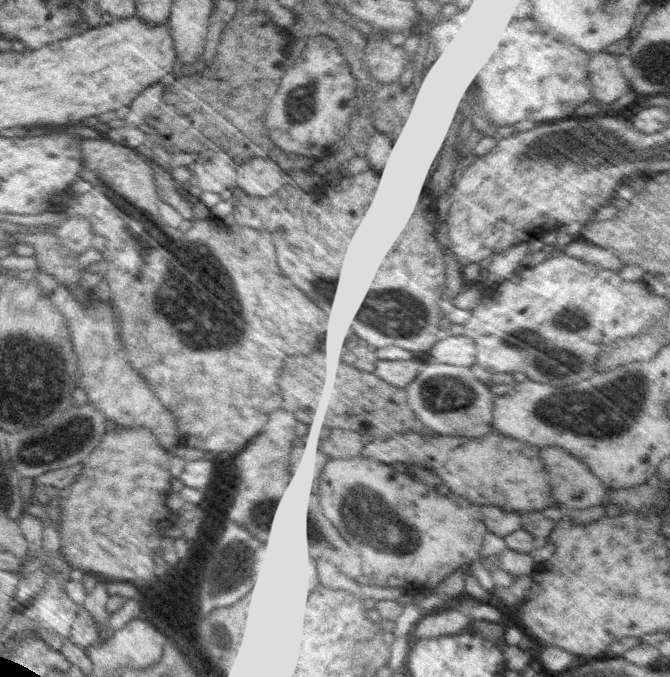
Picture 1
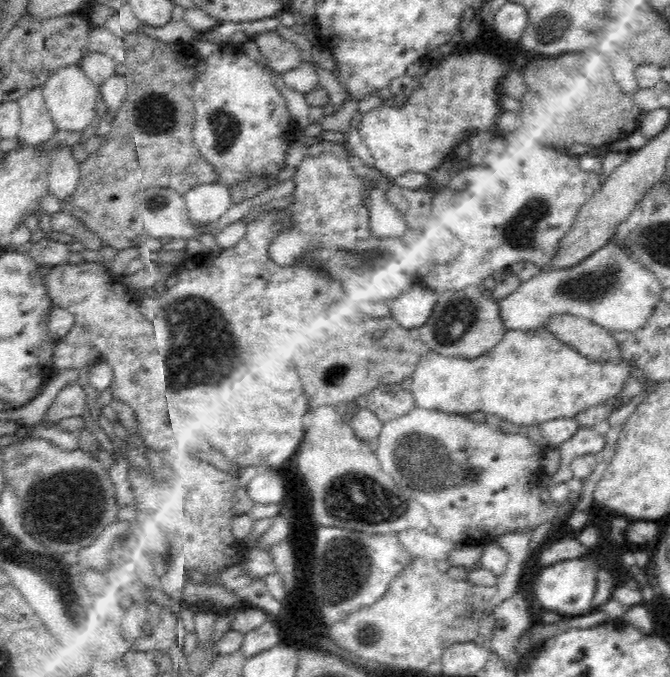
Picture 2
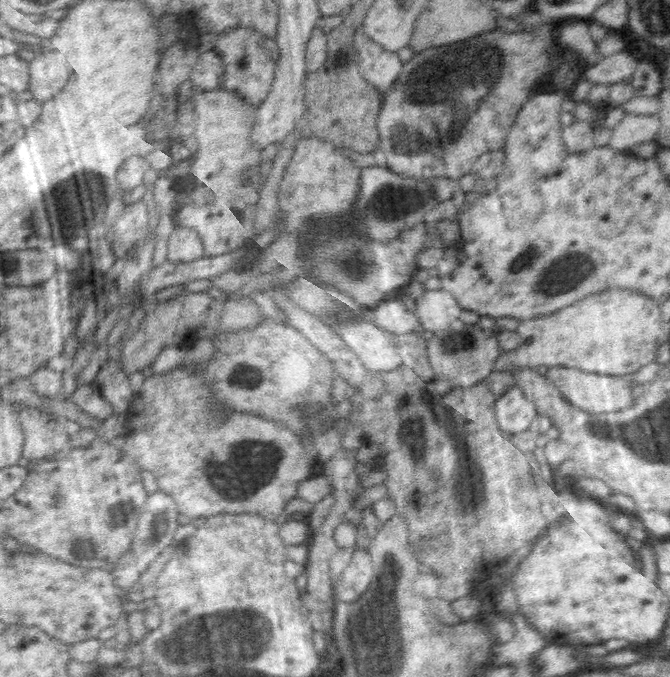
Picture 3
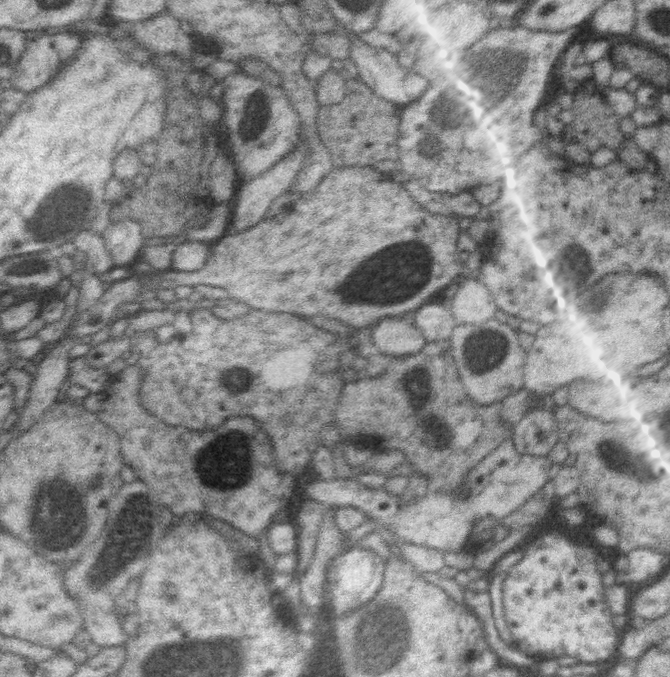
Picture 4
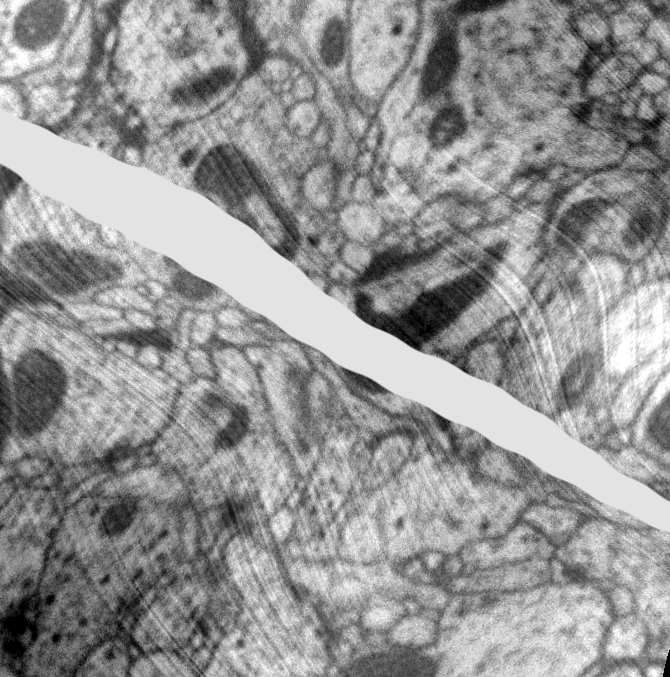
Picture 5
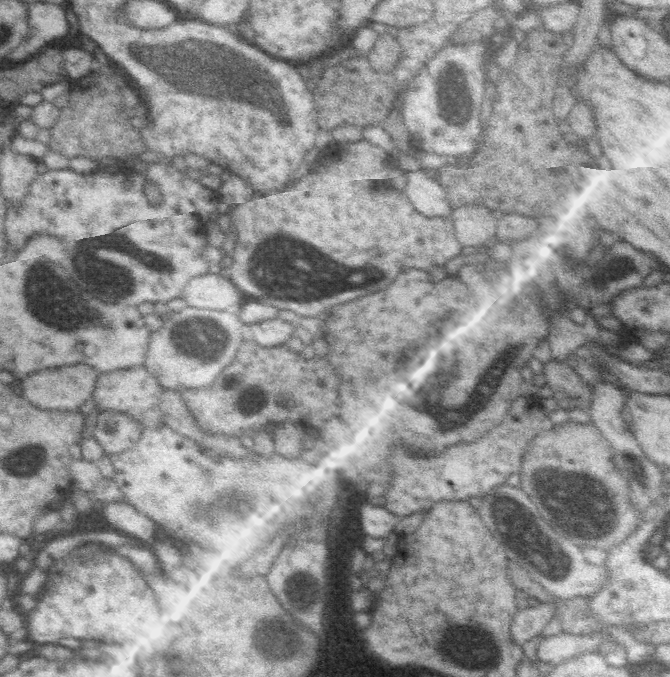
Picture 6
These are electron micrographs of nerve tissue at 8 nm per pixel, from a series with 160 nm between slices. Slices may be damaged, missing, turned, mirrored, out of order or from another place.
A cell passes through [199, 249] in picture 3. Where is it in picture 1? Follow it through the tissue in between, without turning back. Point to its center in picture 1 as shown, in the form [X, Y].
[215, 170]

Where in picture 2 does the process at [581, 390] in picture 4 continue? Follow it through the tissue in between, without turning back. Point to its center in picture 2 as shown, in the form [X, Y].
[598, 345]

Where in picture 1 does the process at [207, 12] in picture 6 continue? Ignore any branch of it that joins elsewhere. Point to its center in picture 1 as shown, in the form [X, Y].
[608, 86]

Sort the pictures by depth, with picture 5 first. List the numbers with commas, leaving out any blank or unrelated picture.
5, 3, 4, 6, 1, 2

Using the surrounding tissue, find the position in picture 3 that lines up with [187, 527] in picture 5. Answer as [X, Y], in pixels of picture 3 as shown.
[125, 457]

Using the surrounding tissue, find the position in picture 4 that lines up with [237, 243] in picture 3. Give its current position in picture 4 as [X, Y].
[237, 263]

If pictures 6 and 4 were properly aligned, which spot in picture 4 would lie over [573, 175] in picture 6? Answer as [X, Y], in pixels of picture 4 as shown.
[105, 192]

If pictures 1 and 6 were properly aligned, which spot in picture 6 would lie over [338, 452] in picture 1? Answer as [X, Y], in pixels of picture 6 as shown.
[285, 444]

